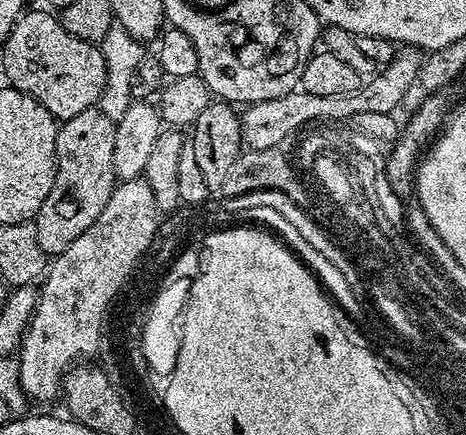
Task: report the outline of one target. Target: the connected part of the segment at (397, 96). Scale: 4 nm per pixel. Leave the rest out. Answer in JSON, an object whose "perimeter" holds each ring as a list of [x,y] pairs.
{"perimeter":[[[415,46],[399,49],[391,63],[385,65],[359,93],[350,95],[316,95],[303,90],[291,92],[278,99],[249,105],[240,118],[240,134],[245,145],[254,149],[270,149],[283,145],[284,140],[309,120],[344,122],[362,112],[376,112],[386,116],[396,109],[411,90],[422,66],[423,51]]]}

